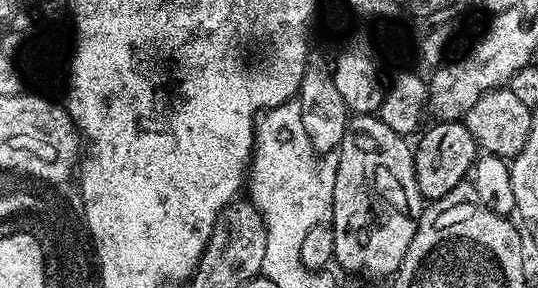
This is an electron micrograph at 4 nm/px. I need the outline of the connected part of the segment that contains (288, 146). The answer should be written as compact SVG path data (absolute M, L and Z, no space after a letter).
M297 100L284 101L280 105L276 105L269 110L265 110L261 117L257 120L257 140L253 150L253 174L256 173L254 179L256 183L257 208L264 215L266 223L272 234L285 234L289 228L288 223L306 223L306 231L304 237L301 236L300 242L300 258L308 269L317 271L323 270L333 260L335 253L333 251L333 235L331 230L324 229L316 233L322 227L327 228L333 219L333 193L334 183L337 179L336 162L337 158L322 157L319 158L314 147L315 142L306 137L304 139L294 139L286 137L286 127L290 125L307 124L306 111L299 107Z

